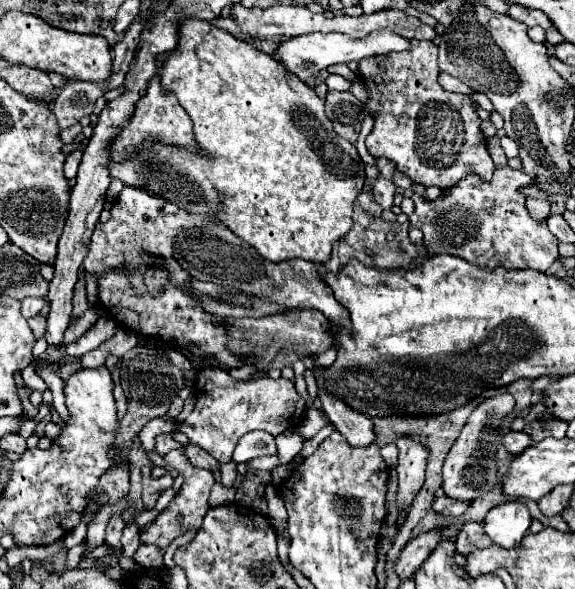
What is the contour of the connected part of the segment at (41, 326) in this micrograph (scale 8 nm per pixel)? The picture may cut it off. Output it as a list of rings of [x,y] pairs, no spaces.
[[[36,314],[34,318],[30,318],[28,324],[30,324],[30,328],[32,328],[32,332],[34,332],[36,338],[42,338],[42,336],[44,336],[44,330],[46,330],[46,318],[44,318],[42,314]]]

